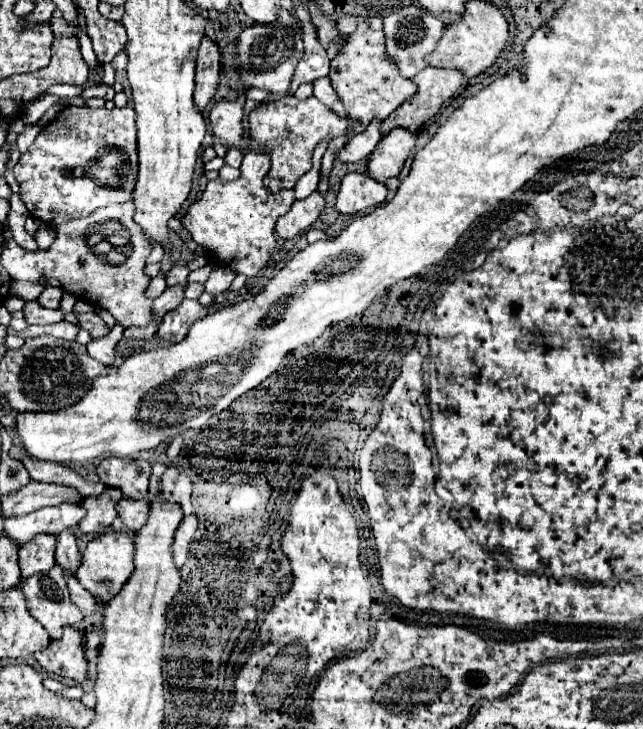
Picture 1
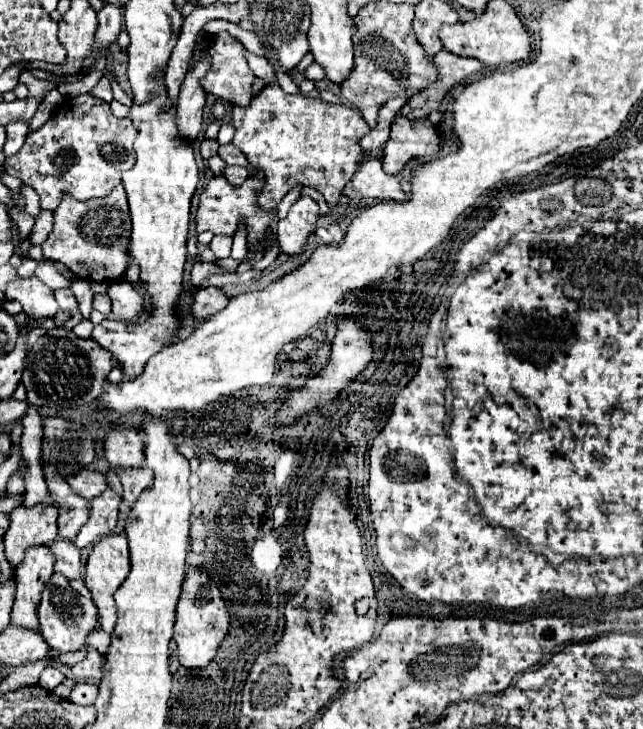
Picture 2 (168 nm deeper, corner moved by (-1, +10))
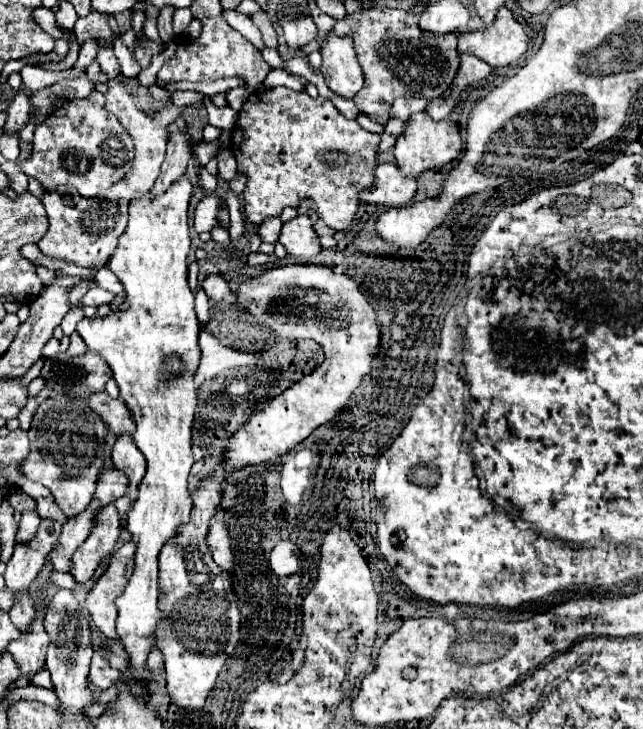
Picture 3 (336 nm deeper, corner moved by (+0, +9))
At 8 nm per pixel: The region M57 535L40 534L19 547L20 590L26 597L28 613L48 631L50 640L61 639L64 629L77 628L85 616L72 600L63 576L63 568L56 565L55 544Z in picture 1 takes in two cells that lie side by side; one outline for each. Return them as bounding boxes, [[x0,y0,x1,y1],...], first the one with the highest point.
[[19,534,57,584],[19,565,85,640]]

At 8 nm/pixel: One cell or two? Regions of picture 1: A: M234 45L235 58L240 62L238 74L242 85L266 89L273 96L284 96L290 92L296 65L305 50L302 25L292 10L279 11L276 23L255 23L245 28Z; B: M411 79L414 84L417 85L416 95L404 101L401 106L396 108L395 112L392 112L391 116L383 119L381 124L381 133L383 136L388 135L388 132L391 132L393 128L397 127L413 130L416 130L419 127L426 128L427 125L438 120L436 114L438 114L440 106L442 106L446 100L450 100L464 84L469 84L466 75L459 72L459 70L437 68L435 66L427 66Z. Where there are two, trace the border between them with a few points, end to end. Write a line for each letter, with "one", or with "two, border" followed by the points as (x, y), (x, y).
A: one
B: one

